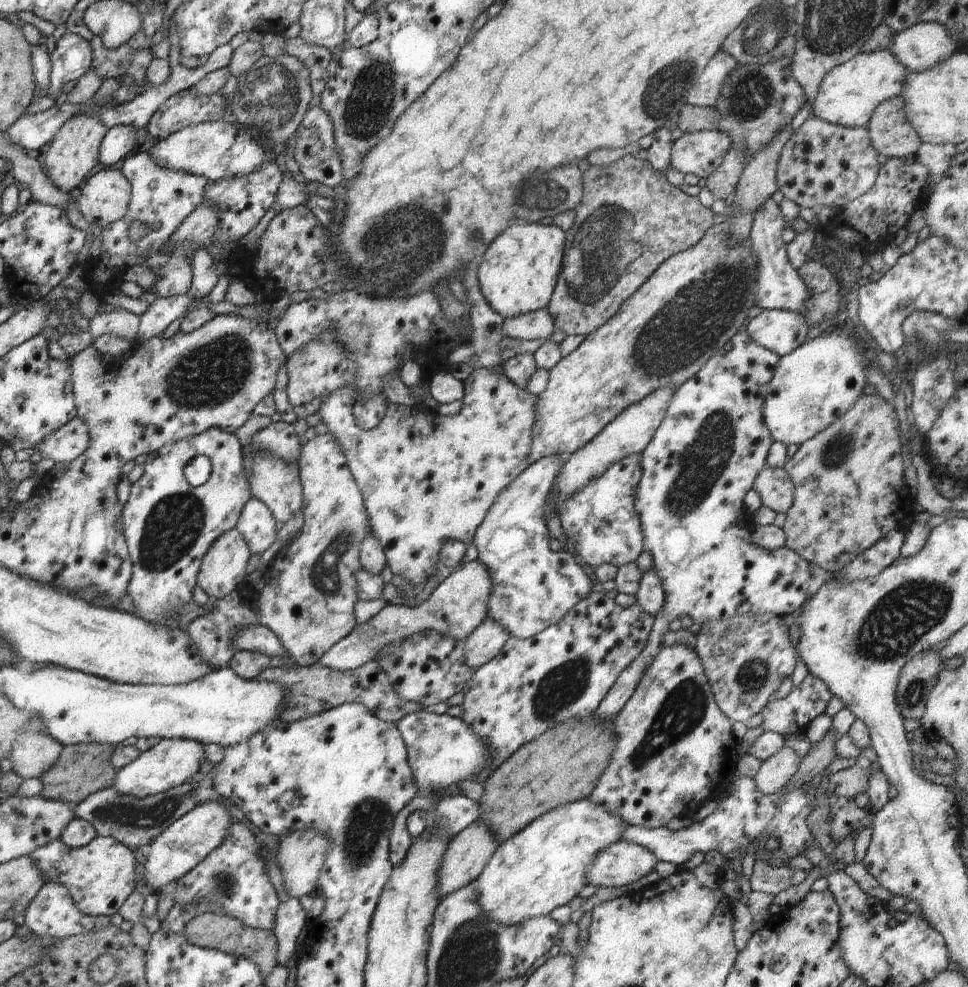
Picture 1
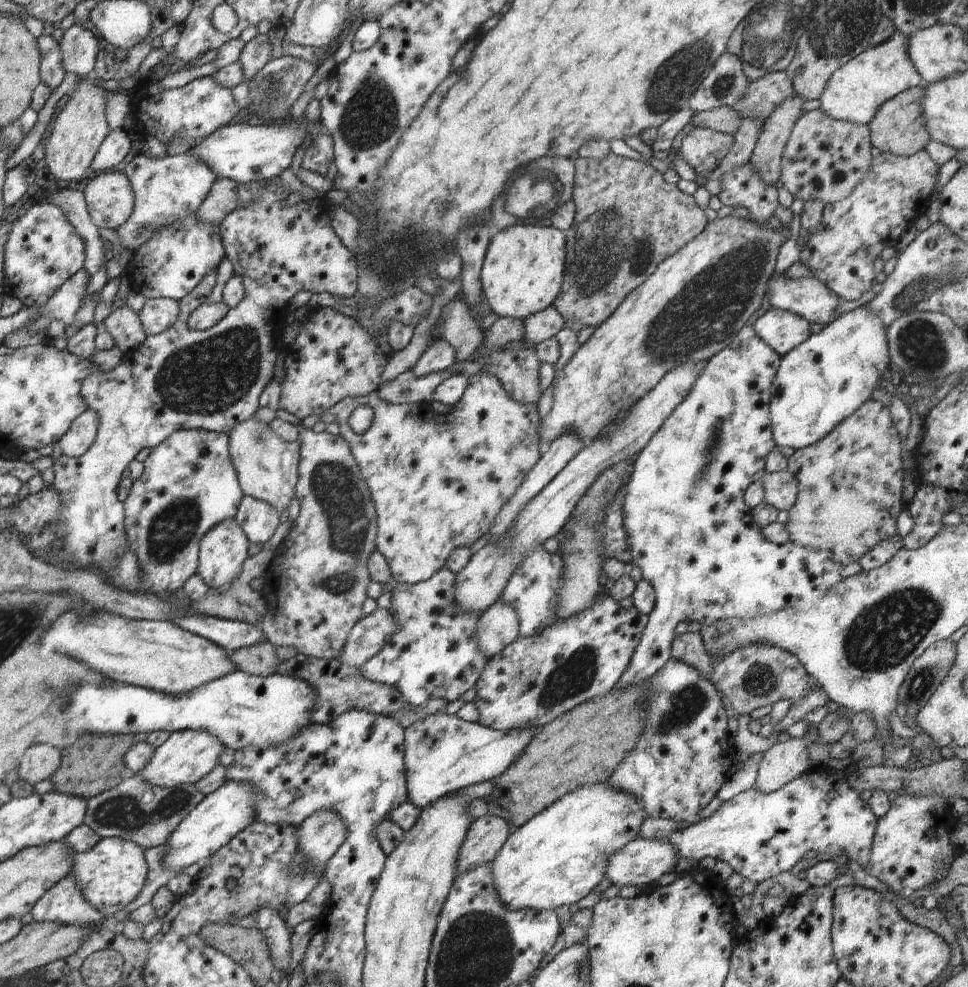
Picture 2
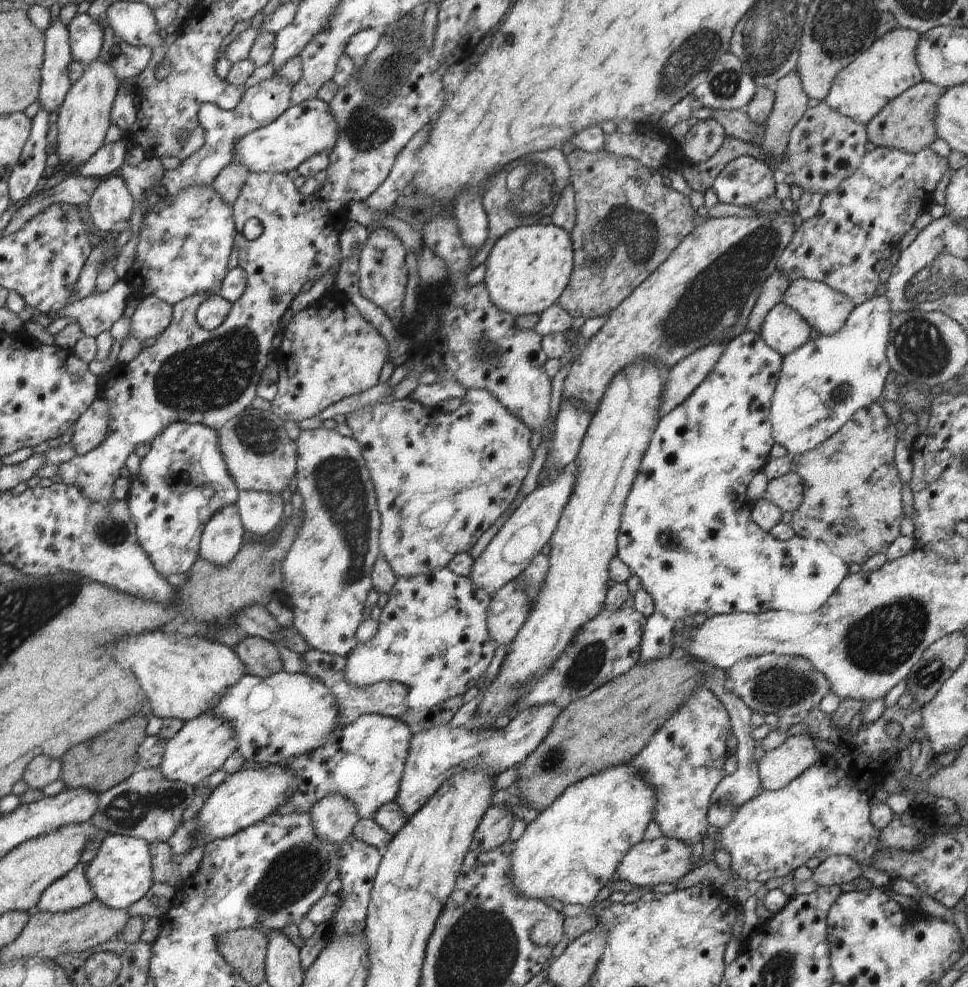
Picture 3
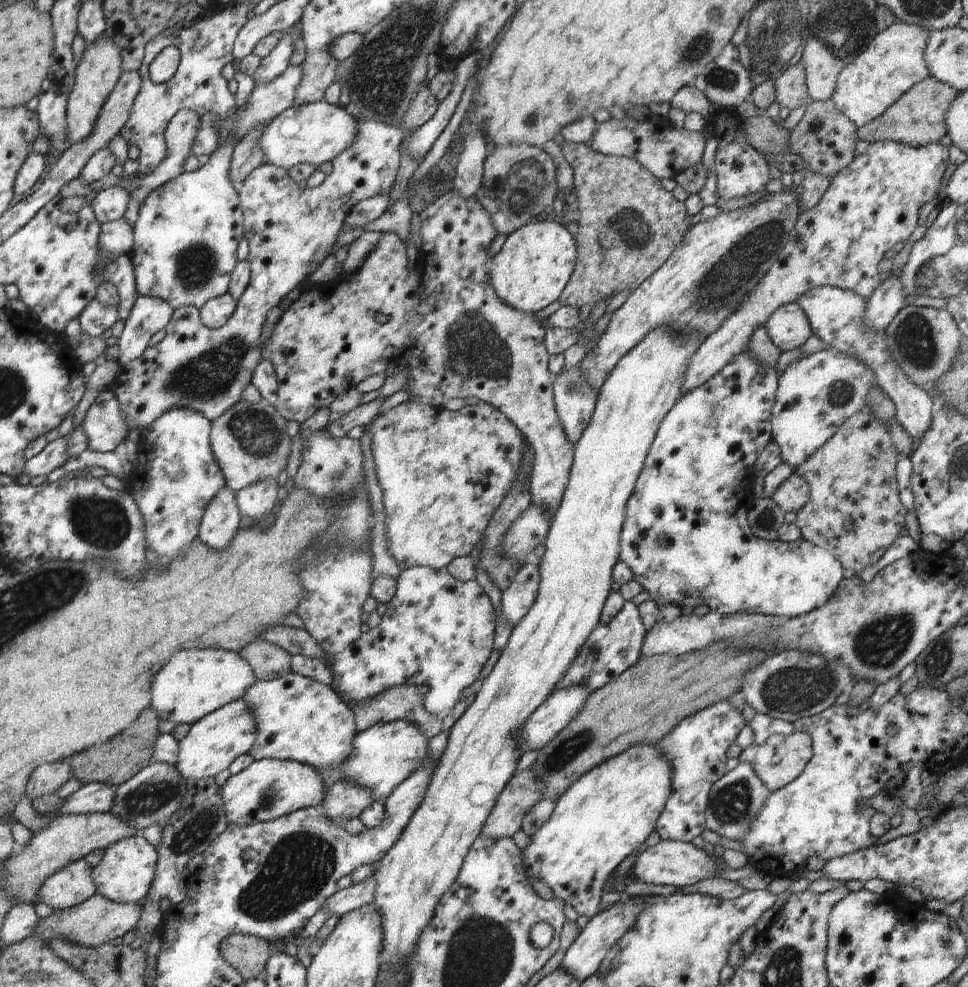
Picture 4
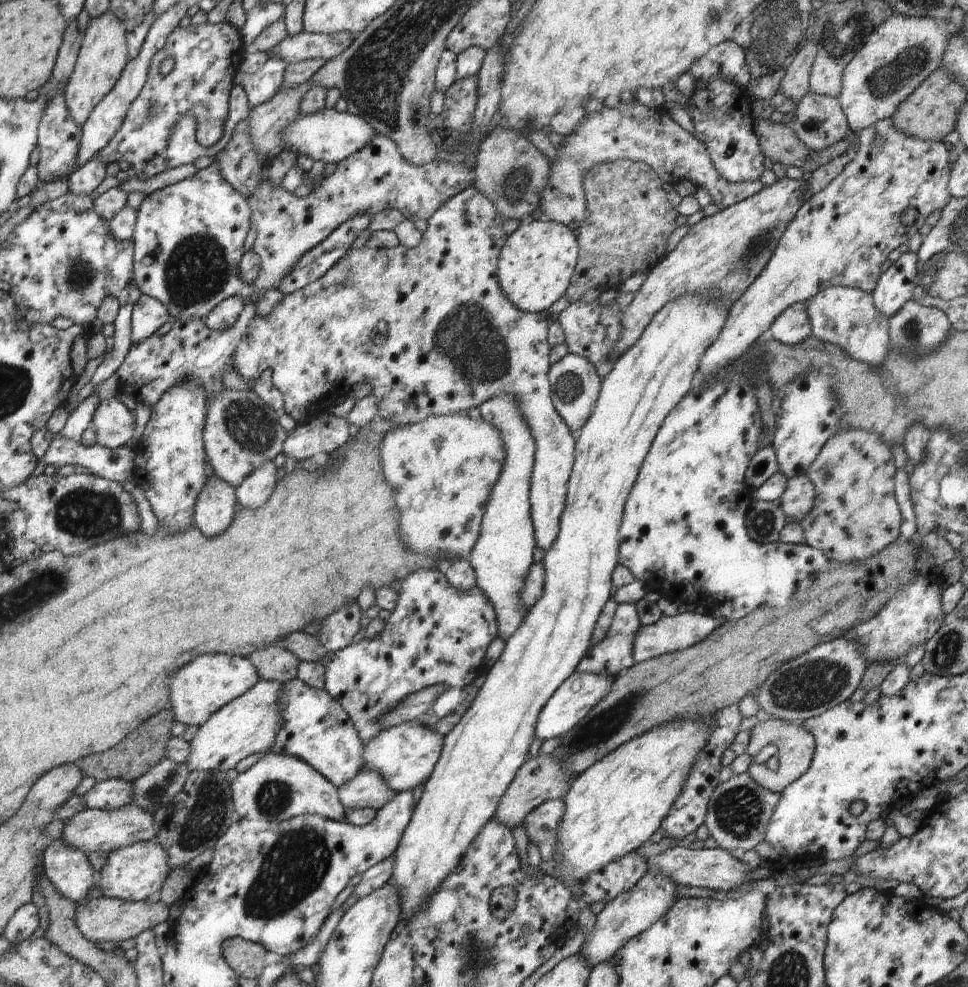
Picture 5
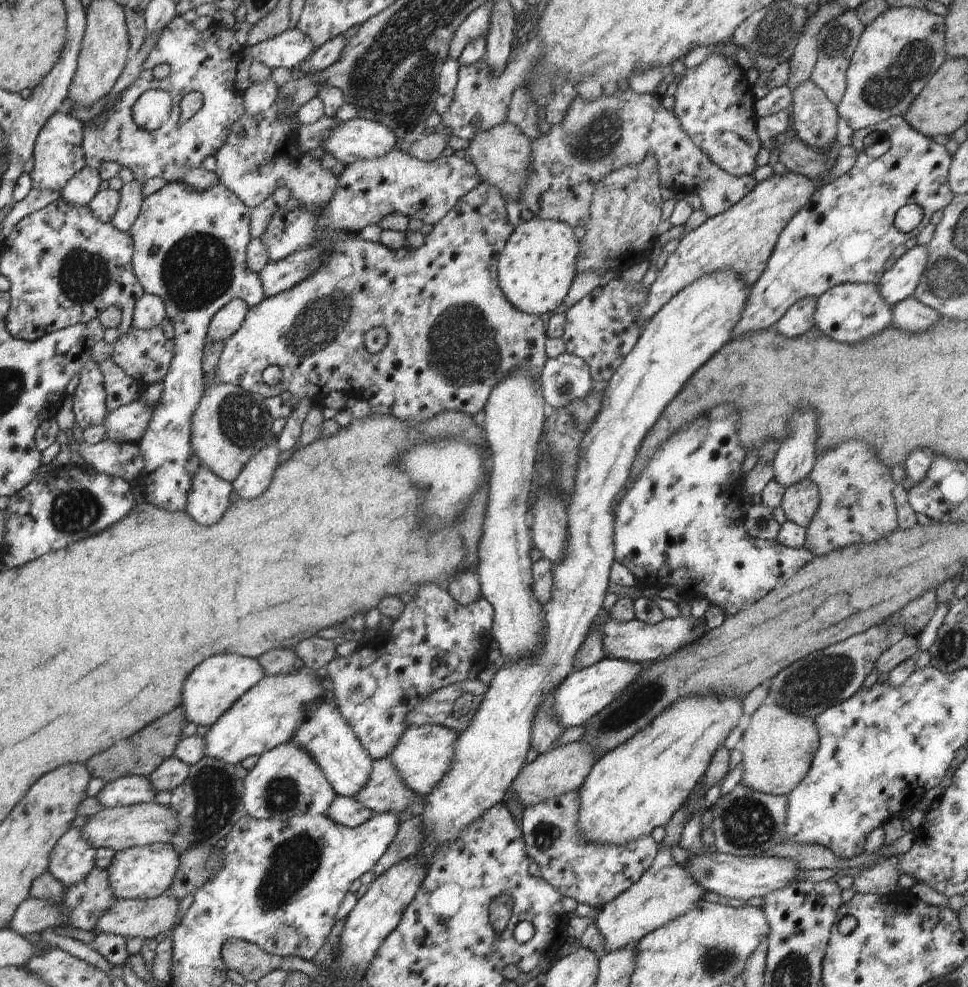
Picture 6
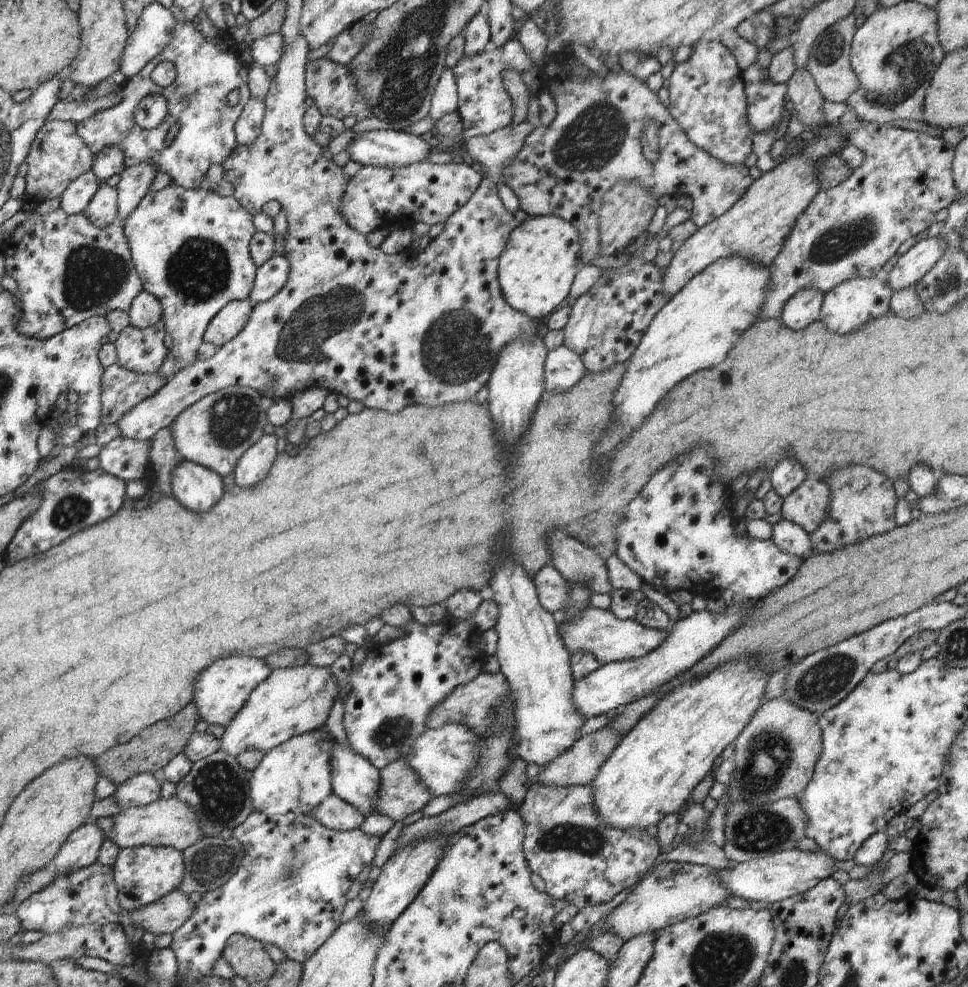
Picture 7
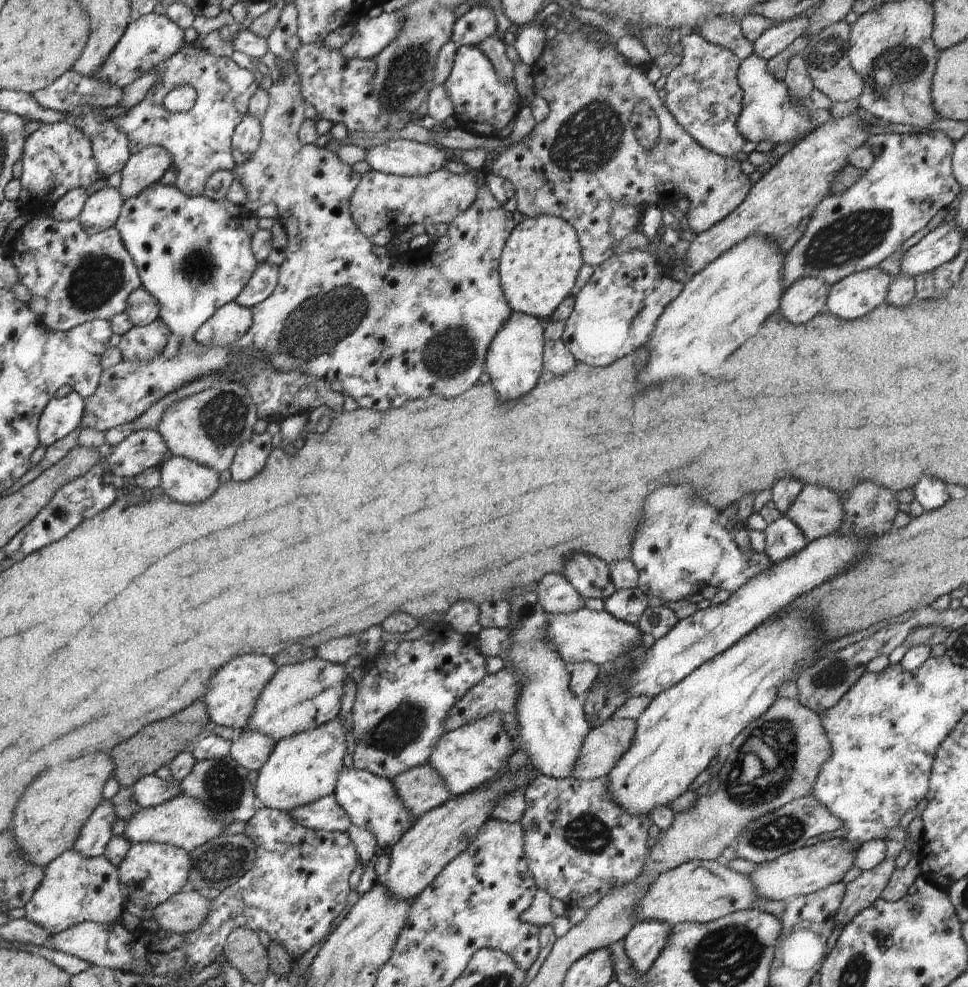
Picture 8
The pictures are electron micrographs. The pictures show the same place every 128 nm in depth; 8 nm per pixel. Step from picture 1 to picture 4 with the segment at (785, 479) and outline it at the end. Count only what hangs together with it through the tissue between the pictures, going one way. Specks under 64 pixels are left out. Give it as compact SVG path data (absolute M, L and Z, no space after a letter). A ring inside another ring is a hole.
M796 473L788 477L786 482L780 484L780 488L776 488L776 492L772 494L774 502L787 512L797 512L803 506L806 506L810 498L810 488L808 482Z

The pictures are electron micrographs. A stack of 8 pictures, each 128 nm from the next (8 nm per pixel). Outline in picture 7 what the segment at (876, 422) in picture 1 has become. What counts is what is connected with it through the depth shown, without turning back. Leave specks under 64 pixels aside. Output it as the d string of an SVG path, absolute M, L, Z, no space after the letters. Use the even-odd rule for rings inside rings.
M850 464L846 468L834 470L823 481L830 490L830 504L828 516L824 518L820 528L814 534L809 534L813 553L834 552L897 527L894 520L897 505L894 483L884 474L868 466Z

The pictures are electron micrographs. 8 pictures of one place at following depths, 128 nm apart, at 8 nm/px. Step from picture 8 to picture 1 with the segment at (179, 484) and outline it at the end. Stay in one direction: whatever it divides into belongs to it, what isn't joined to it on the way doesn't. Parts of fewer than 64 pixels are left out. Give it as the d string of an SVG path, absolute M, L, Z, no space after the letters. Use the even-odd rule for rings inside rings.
M236 527L224 532L218 540L212 542L204 556L197 576L197 585L208 594L211 600L221 599L236 592L240 582L246 579L246 566L250 560L250 548Z

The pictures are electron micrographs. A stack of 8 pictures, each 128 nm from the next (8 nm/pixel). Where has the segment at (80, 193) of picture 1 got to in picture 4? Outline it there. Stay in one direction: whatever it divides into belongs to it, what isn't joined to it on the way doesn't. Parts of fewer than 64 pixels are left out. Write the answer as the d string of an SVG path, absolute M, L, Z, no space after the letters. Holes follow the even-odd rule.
M120 186L101 190L91 202L96 220L102 225L120 220L126 212L130 198L129 192Z

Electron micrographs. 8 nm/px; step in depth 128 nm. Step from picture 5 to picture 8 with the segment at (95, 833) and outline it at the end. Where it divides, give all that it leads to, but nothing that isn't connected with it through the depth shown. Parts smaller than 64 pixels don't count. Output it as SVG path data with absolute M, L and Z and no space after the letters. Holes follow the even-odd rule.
M180 795L154 808L142 807L142 810L138 810L132 818L128 818L123 836L132 845L142 842L160 842L182 848L189 853L210 840L224 835L225 828L230 824L232 822L222 822L214 818L214 814L200 800Z

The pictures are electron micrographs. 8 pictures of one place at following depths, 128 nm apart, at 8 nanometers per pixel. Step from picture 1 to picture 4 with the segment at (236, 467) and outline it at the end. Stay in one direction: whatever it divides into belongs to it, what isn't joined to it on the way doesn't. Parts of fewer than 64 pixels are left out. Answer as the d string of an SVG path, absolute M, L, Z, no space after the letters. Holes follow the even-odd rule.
M172 408L164 412L160 418L146 428L146 436L141 438L138 454L134 460L134 469L128 476L127 489L140 510L142 520L146 526L145 546L150 548L159 561L176 560L194 538L199 536L200 520L208 502L227 486L220 466L210 448L210 430L212 423L200 412L188 408Z

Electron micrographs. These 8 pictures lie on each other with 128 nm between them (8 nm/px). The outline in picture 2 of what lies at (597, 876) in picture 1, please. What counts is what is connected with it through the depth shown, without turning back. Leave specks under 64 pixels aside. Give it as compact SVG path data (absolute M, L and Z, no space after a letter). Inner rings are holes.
M638 837L631 840L624 848L614 852L606 864L606 880L616 886L644 886L656 882L664 874L674 871L678 856L674 846L667 839L650 840Z

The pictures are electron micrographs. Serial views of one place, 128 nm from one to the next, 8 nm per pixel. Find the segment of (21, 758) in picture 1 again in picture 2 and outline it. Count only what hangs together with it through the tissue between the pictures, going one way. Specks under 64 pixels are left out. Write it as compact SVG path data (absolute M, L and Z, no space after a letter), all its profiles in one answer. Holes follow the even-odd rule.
M35 744L24 753L20 766L19 778L31 785L48 780L60 766L61 752L47 744Z

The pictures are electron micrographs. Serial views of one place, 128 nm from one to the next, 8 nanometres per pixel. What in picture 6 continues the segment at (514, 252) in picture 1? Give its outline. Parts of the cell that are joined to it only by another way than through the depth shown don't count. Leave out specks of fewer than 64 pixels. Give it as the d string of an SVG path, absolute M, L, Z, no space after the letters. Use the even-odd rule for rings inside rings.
M554 219L521 221L501 252L497 273L502 294L520 312L544 318L564 302L577 275L579 242L572 227Z

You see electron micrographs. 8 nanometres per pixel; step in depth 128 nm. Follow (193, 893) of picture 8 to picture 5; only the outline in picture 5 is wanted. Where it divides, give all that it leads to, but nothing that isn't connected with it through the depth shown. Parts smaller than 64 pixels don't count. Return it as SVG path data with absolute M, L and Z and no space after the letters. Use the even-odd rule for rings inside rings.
M100 897L88 899L86 904L75 905L75 922L78 930L84 938L94 944L98 942L120 942L128 938L136 938L138 934L152 930L158 924L167 922L169 918L169 906L161 900L148 904L145 901L130 902L130 900L120 900L112 897Z

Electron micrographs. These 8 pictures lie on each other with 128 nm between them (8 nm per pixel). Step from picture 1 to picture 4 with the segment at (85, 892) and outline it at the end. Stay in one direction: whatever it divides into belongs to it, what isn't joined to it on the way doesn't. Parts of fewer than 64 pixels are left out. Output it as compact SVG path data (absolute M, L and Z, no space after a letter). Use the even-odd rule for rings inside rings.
M139 834L119 840L105 848L104 858L92 869L97 894L120 904L140 904L154 882L157 849Z

